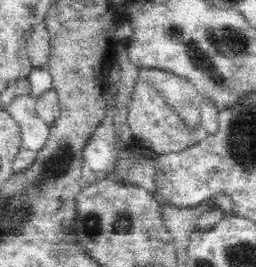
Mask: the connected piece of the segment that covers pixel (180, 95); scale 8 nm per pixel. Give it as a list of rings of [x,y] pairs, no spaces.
[[[156,67],[139,68],[139,77],[151,81],[163,91],[175,110],[180,111],[188,122],[196,124],[200,121],[200,103],[204,97],[190,78]]]

